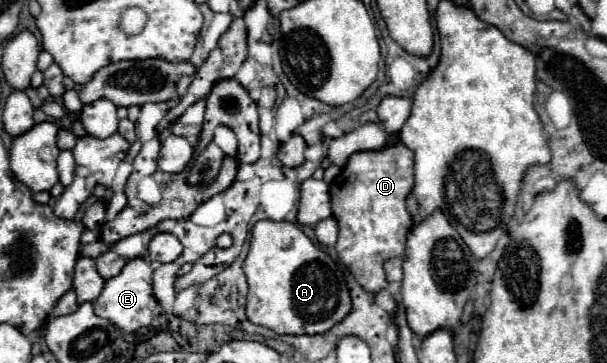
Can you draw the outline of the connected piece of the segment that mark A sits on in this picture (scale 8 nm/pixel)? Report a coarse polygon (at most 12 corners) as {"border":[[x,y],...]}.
{"border":[[259,220],[247,318],[323,334],[351,310],[343,272],[291,222]]}

